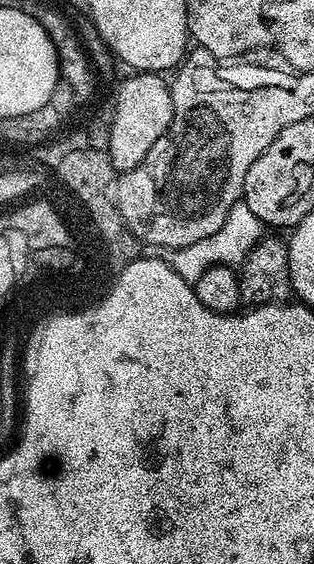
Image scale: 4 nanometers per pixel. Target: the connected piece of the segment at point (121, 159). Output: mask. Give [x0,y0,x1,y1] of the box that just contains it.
[113,73,173,171]

